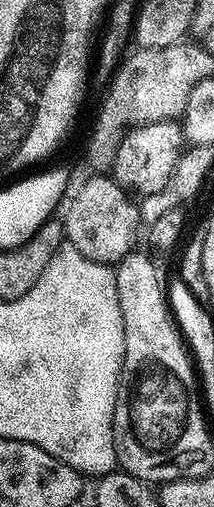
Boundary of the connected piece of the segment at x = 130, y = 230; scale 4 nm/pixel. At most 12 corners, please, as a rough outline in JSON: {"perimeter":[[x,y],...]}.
{"perimeter":[[92,176],[62,215],[82,256],[115,264],[133,249],[136,206]]}

